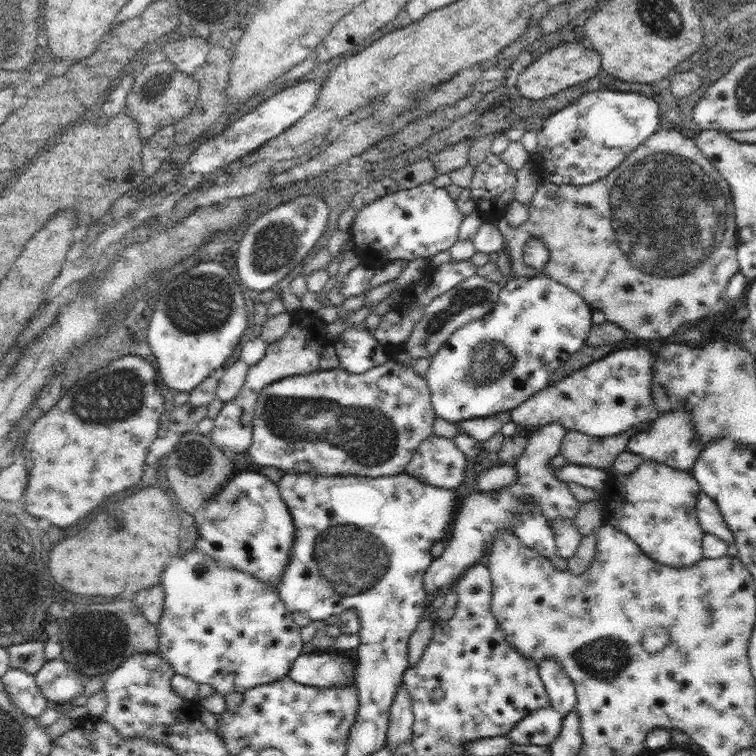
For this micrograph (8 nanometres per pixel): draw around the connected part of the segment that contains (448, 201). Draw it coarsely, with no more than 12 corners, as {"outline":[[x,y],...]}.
{"outline":[[428,182],[366,204],[350,227],[356,252],[430,259],[464,218]]}

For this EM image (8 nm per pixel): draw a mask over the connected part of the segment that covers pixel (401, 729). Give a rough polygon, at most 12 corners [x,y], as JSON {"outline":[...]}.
{"outline":[[402,682],[389,713],[386,747],[411,740],[412,697]]}

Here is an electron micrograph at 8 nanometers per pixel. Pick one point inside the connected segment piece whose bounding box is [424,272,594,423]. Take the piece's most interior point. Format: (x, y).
(490, 365)

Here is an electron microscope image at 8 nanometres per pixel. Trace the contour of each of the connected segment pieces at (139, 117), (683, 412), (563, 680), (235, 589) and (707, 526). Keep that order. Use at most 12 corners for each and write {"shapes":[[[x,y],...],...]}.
{"shapes":[[[170,60],[148,63],[135,76],[125,114],[149,141],[194,107],[200,82]],[[682,403],[629,438],[645,461],[691,472],[703,448]],[[554,657],[537,664],[550,706],[565,715],[576,708],[572,679]],[[198,549],[168,566],[158,654],[222,696],[288,677],[277,590]],[[698,494],[696,516],[705,533],[735,542],[716,502]]]}

